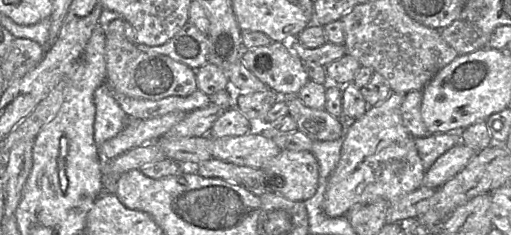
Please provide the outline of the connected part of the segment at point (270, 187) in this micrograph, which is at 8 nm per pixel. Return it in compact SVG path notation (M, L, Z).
M281 150L260 169L265 172L266 192L305 202L317 191L319 166L311 152Z

